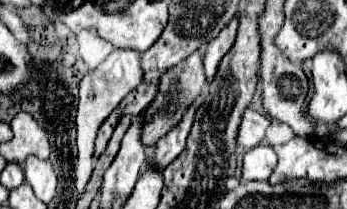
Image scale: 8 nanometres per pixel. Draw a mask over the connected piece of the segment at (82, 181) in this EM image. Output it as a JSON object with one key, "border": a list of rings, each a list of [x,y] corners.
{"border":[[[112,50],[112,54],[92,72],[88,72],[80,82],[80,104],[78,104],[78,164],[76,164],[76,188],[84,192],[86,182],[92,174],[92,152],[94,152],[94,138],[100,124],[112,114],[112,110],[122,102],[122,98],[132,92],[142,82],[142,54],[138,50]]]}

